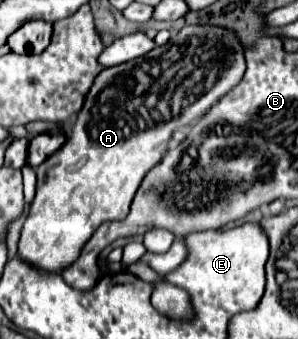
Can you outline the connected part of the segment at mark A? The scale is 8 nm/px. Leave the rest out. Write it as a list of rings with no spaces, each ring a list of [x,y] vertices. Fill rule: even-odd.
[[[186,24],[168,44],[156,46],[142,58],[102,70],[88,92],[70,136],[58,152],[46,158],[38,168],[36,198],[30,204],[28,218],[22,228],[18,254],[26,262],[44,270],[62,270],[78,258],[82,244],[94,234],[98,224],[106,220],[124,220],[132,198],[144,176],[160,164],[168,140],[178,126],[200,120],[226,92],[230,92],[244,76],[246,46],[240,44],[234,30],[212,24]]]

